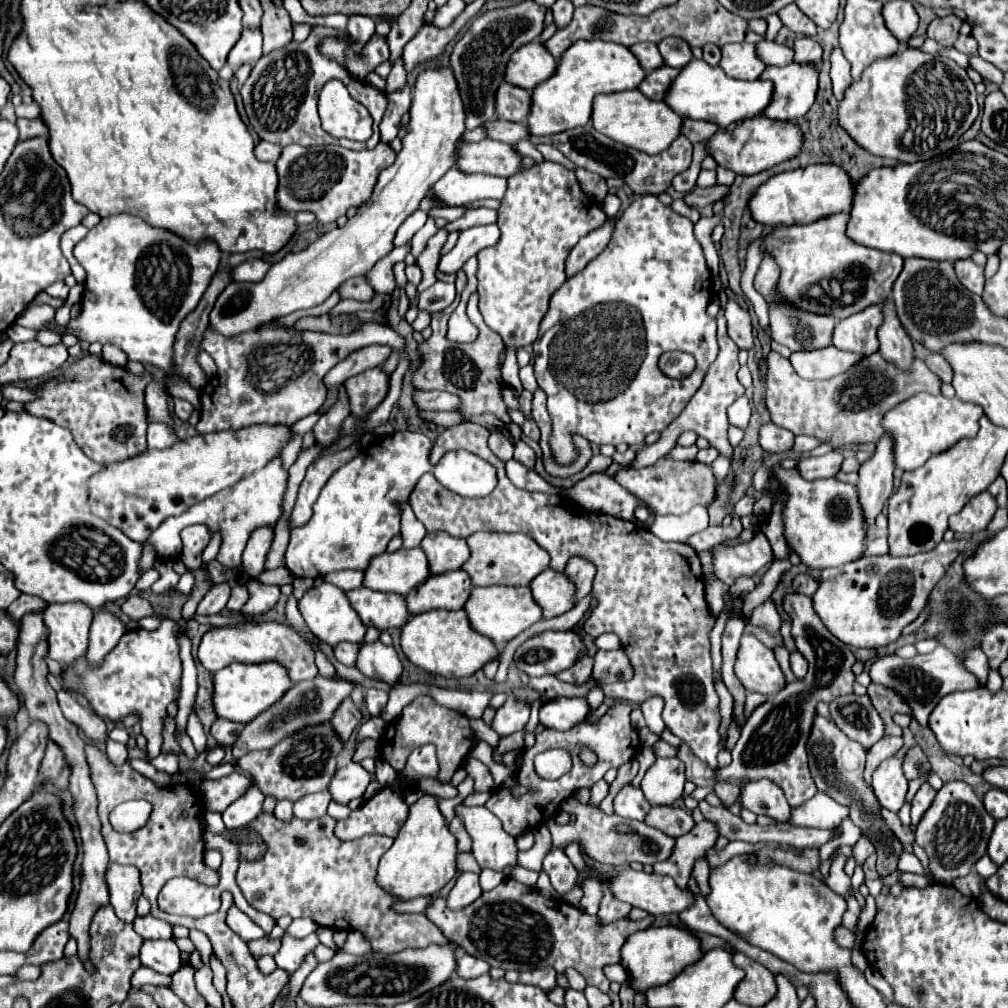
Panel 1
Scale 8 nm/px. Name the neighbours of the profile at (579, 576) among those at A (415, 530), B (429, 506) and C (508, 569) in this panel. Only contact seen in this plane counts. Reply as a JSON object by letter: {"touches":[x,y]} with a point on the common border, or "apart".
{"A":"apart","B":{"touches":[587,560]},"C":"apart"}

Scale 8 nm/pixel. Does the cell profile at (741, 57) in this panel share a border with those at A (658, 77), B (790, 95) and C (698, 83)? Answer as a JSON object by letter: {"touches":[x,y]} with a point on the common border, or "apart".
{"A":"apart","B":{"touches":[763,71]},"C":{"touches":[735,77]}}

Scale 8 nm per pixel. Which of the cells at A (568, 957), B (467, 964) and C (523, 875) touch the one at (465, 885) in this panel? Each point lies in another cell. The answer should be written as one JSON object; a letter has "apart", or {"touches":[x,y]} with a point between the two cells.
{"A":{"touches":[462,907]},"B":"apart","C":"apart"}

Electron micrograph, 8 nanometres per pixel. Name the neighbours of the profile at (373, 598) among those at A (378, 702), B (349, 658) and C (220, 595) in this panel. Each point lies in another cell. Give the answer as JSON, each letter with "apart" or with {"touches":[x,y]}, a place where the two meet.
{"A":"apart","B":"apart","C":"apart"}

